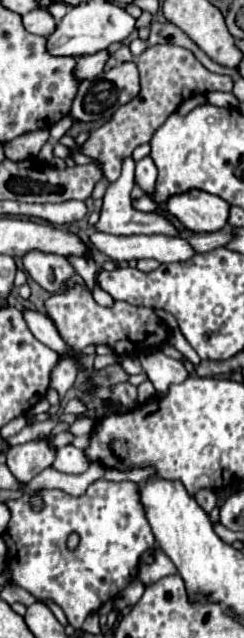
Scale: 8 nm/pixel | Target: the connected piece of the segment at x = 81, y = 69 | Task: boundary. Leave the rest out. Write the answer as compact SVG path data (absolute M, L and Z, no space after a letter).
M102 50L102 52L94 54L94 56L82 56L82 58L78 58L78 64L76 64L76 70L74 70L76 76L80 80L96 78L102 72L102 68L104 68L104 64L108 62L110 56L112 54L108 50Z

